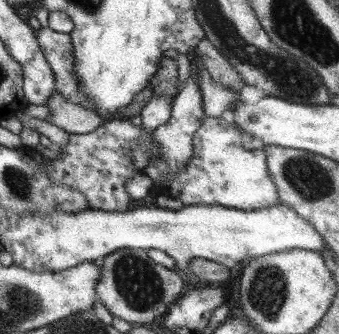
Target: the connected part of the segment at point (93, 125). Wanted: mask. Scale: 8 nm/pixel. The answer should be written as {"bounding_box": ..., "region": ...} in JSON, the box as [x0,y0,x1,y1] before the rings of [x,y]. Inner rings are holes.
{"bounding_box":[46,91,106,134],"region":[[[57,91],[50,96],[46,106],[49,108],[47,120],[69,134],[90,134],[106,120],[96,111],[64,100]]]}

